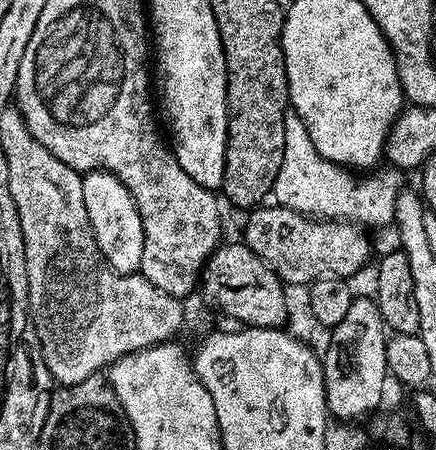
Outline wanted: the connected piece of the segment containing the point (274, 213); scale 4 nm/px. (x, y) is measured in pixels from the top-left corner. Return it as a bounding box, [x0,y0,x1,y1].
[245,205,372,284]

